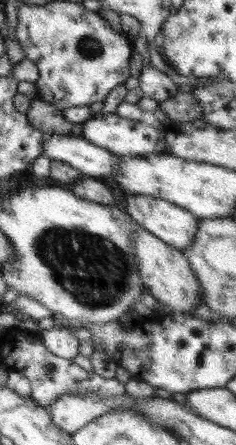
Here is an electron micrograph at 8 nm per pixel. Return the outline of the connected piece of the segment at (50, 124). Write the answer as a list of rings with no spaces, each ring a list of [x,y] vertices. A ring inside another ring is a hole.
[[[34,99],[30,108],[25,112],[27,120],[36,130],[44,135],[51,134],[80,134],[80,123],[68,122],[63,117],[63,112],[56,109],[52,104]]]

